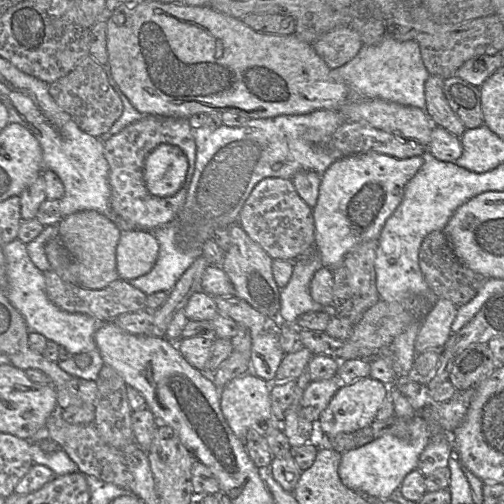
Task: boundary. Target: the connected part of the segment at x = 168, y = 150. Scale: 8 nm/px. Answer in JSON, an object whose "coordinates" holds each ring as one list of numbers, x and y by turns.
{"coordinates":[[162,143,147,156,144,180,148,191,158,197,168,197,179,191,186,179,188,160,178,146]]}

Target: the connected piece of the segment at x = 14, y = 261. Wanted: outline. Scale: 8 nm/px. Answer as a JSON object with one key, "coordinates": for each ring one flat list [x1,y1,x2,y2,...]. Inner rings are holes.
{"coordinates":[[16,238,4,244,2,249,6,262,5,293,11,305,24,318,28,331,39,333,47,340,65,348,67,359,57,362,61,370,74,377,96,382,104,362,94,336,104,322,85,314,69,313,55,306,47,297,44,273,30,260,26,244],[82,353,88,354,91,358,86,368,79,368,75,362,75,356]]}

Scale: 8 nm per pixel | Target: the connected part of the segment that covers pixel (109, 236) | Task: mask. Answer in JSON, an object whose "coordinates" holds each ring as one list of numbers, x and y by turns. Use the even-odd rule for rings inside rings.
{"coordinates":[[93,210,78,211,65,216,58,224,57,237,77,265,77,284,83,288,103,289,119,279,116,268,116,247,121,230,107,216]]}

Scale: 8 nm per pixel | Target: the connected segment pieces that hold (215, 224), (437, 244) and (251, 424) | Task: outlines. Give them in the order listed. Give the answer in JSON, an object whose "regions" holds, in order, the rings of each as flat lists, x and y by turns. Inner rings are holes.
{"regions":[[[320,109,303,115,280,115,272,118,248,119,242,126,221,125,216,129,192,128,196,143,196,161,193,177,185,202,177,216,168,224,152,231,159,244,158,258,153,268,138,278,128,280,147,296,159,292,170,292,191,264,203,255,203,245,218,228,238,223,240,211,253,188,265,178,289,179,298,171,309,170,322,175,341,154,333,149,331,138,336,129,345,123,340,113]],[[443,230,433,231,424,238,419,252,419,266,434,294,438,298,450,300,457,307,472,300,486,281,486,278,469,269,456,257]],[[248,372,232,379,220,390,222,414,239,439,245,441,248,431,255,431,264,437,268,430,277,424,271,412,270,386,271,383,257,377,252,372]]]}

